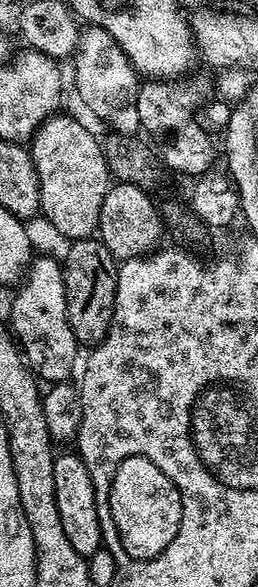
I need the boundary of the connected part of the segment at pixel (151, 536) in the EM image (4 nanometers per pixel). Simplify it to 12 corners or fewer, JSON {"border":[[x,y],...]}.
{"border":[[145,457],[120,462],[107,511],[127,557],[165,550],[181,493]]}

